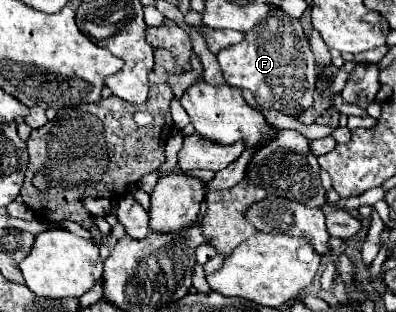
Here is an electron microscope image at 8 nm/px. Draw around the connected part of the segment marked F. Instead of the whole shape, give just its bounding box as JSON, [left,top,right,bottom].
[218,19,316,117]

